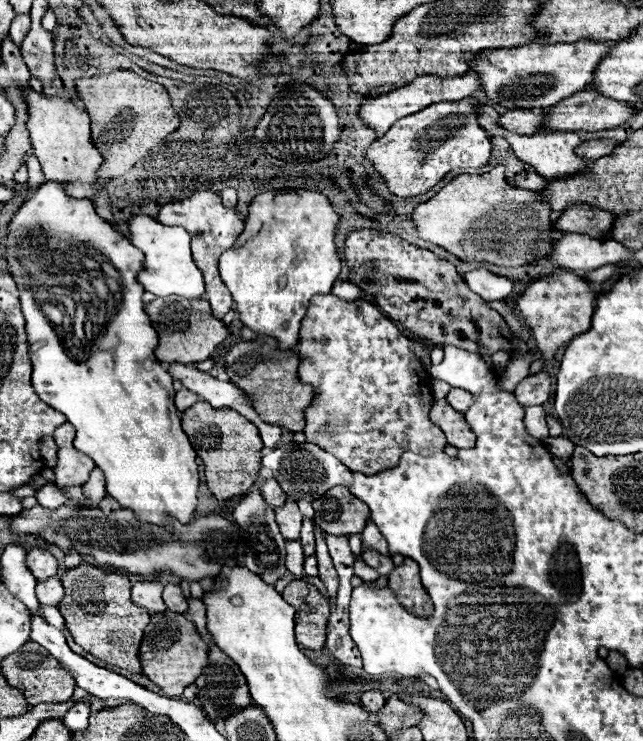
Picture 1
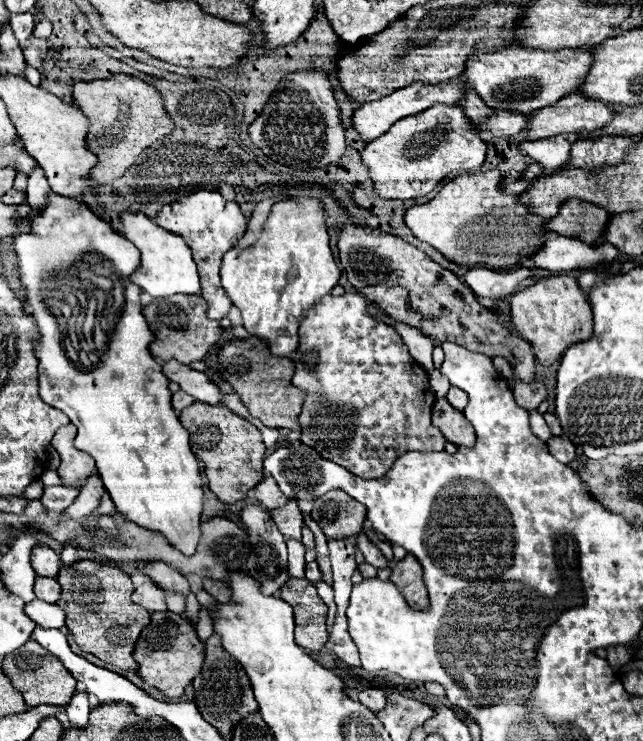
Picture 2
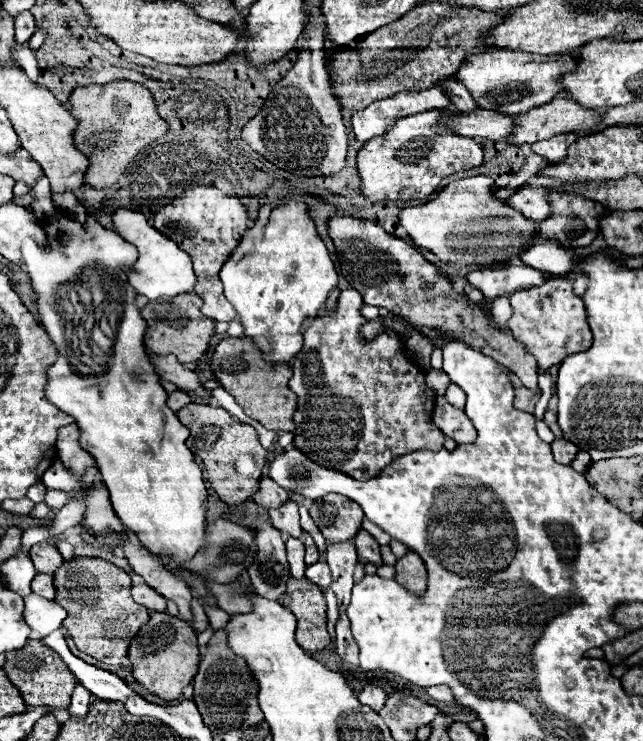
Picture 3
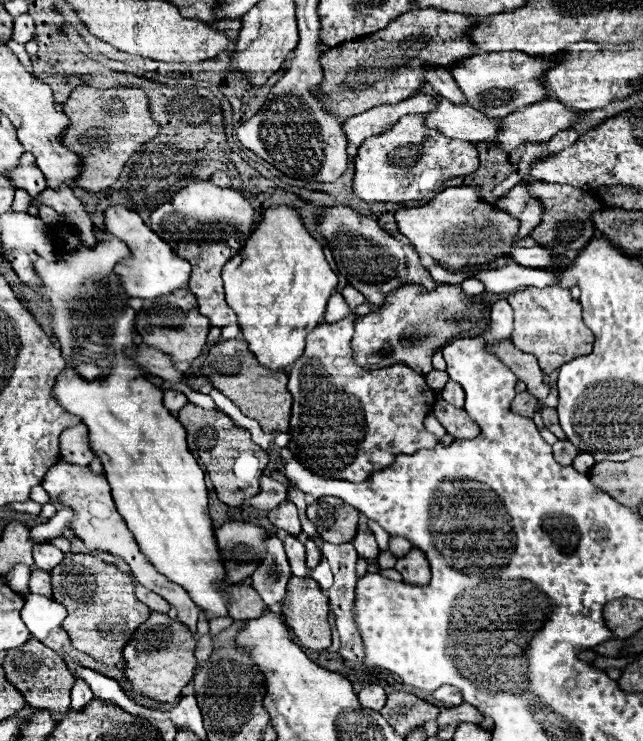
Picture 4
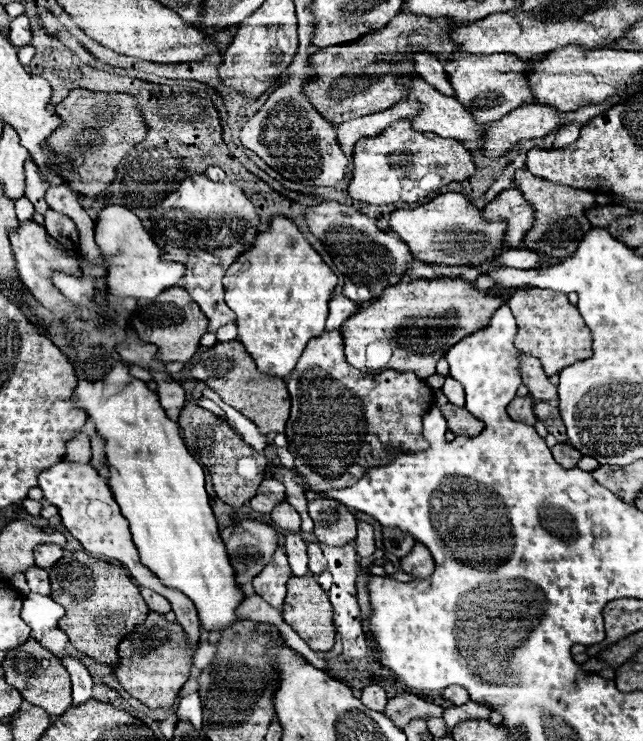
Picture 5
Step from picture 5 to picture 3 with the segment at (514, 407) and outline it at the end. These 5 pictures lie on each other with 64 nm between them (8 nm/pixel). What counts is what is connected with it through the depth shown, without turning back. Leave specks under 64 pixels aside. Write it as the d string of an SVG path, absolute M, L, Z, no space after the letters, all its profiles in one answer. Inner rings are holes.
M522 386L522 388L516 388L514 406L516 406L518 410L532 414L538 400L540 400L540 394L538 394L538 392L534 392L534 390L530 390L530 388L524 388L524 386Z

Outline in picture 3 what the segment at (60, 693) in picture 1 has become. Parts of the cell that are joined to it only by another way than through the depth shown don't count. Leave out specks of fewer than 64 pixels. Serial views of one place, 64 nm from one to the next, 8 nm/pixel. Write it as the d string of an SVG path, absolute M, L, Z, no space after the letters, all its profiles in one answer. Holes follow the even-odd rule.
M28 640L28 644L16 652L6 652L6 662L2 666L10 682L20 690L28 706L50 706L50 708L68 708L70 696L76 686L74 674L66 668L62 658L56 652L50 652L40 640Z

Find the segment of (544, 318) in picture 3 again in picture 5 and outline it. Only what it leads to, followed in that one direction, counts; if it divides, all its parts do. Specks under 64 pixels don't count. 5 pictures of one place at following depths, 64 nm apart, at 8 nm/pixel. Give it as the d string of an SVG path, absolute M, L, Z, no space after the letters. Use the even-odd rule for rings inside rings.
M542 288L516 290L508 306L518 322L518 334L514 344L520 352L536 356L542 362L542 368L548 376L558 374L562 368L574 364L576 360L584 360L592 356L592 334L586 328L578 308L568 302L566 294Z

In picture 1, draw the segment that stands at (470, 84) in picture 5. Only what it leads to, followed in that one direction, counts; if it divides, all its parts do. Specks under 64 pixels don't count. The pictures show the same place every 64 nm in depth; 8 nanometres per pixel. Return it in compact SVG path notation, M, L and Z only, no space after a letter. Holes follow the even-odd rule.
M578 40L570 44L524 44L512 48L496 48L478 56L472 64L472 72L478 72L482 90L486 96L510 110L516 108L550 108L560 100L586 90L594 80L596 66L610 54L610 48L618 42Z

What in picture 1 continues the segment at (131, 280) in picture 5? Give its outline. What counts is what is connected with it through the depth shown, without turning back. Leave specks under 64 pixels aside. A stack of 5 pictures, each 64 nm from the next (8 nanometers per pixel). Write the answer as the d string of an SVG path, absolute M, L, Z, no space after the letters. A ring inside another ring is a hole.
M134 216L128 220L130 226L130 240L136 248L140 248L146 254L144 270L138 274L138 282L148 292L154 292L156 296L164 298L170 294L196 300L204 298L206 288L200 270L194 264L192 250L190 250L190 234L180 226L164 226L158 220L150 216Z

